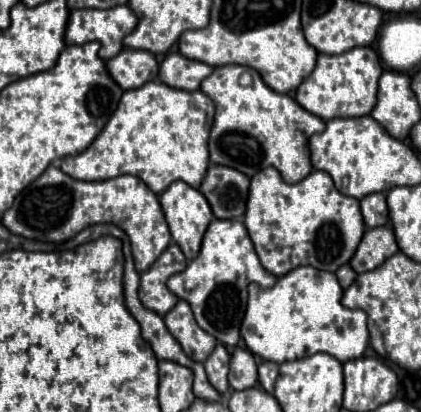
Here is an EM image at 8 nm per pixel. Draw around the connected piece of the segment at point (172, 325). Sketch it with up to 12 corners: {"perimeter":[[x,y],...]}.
{"perimeter":[[180,300],[164,324],[196,362],[212,354],[216,340],[196,326],[188,302]]}

